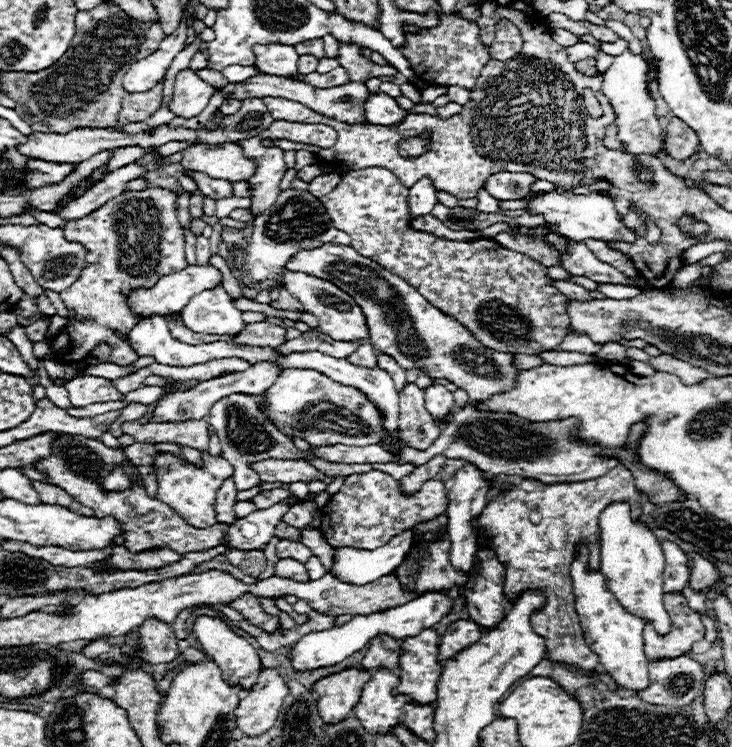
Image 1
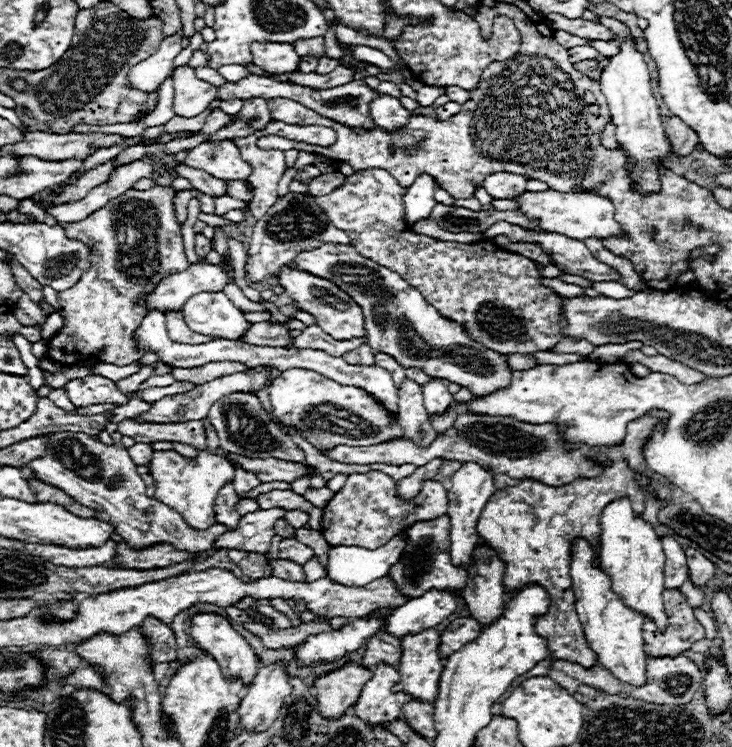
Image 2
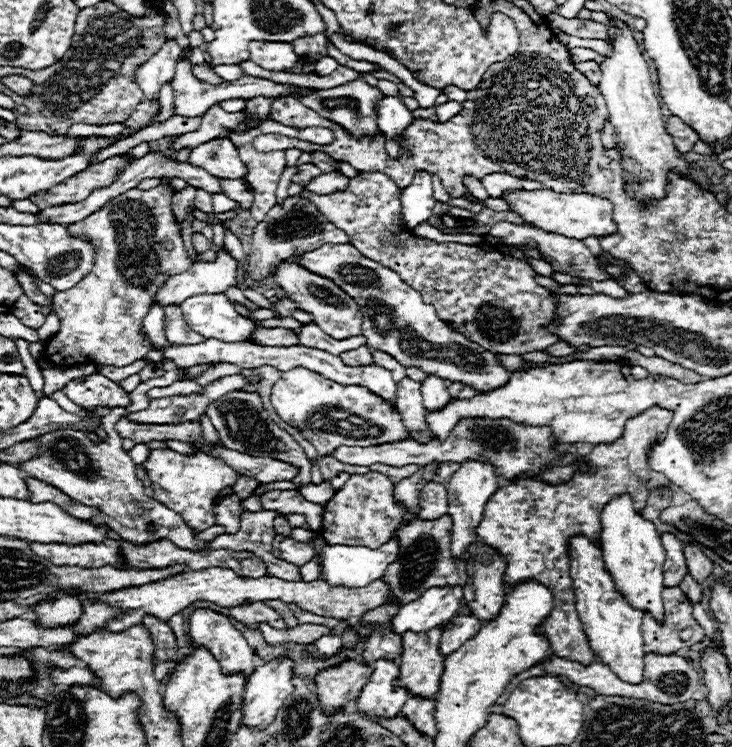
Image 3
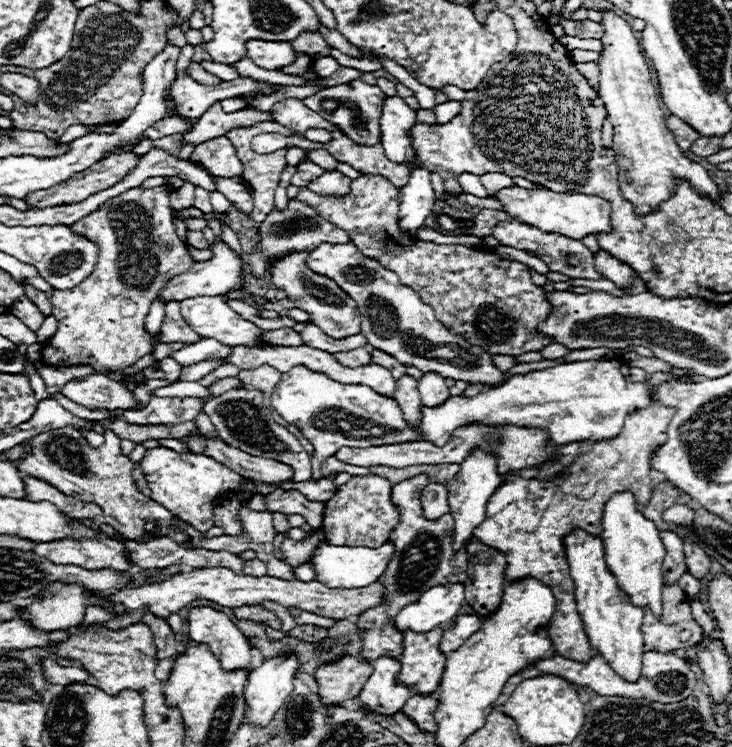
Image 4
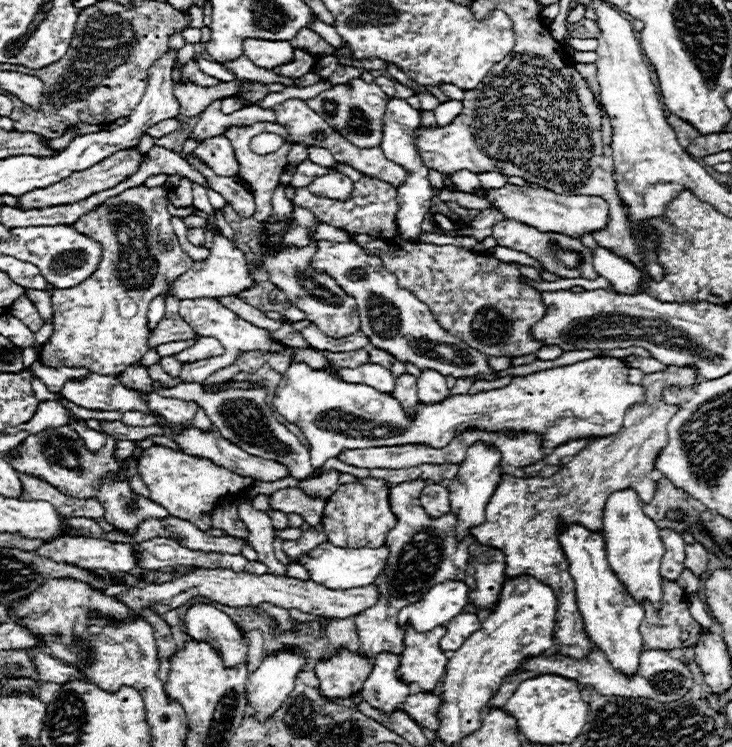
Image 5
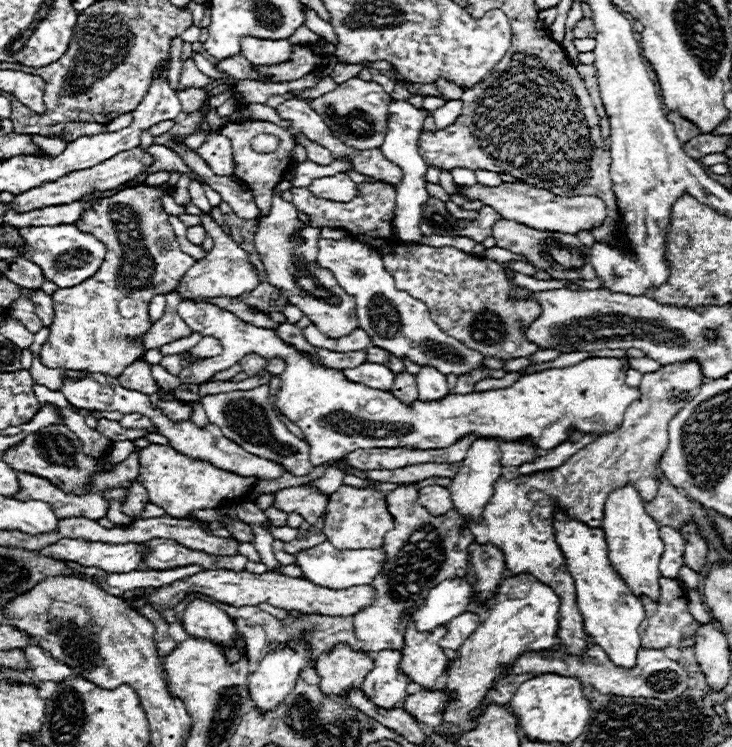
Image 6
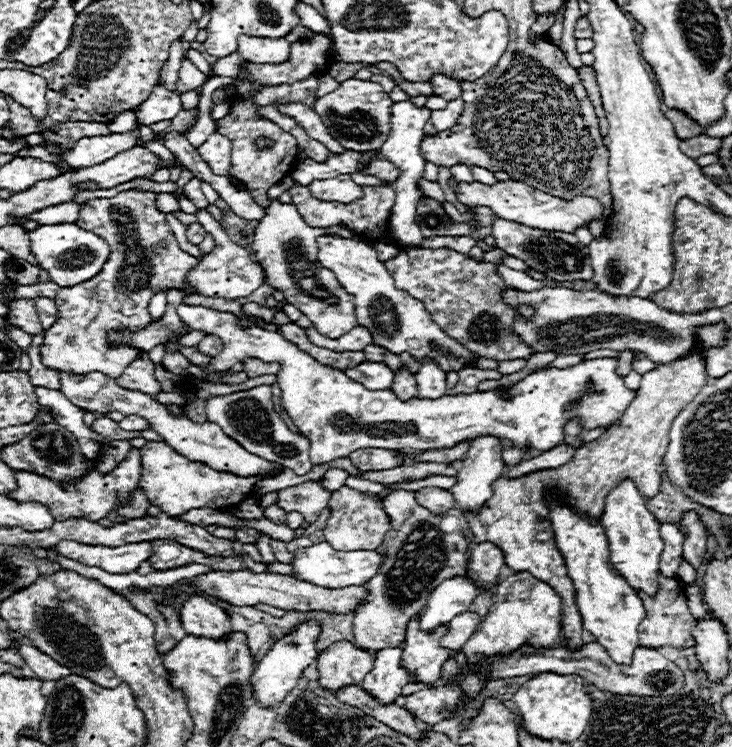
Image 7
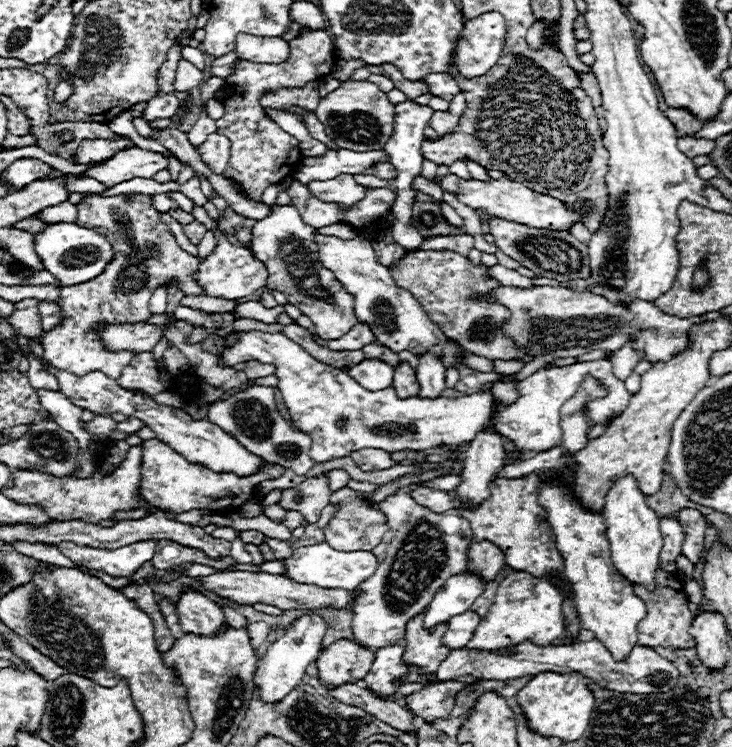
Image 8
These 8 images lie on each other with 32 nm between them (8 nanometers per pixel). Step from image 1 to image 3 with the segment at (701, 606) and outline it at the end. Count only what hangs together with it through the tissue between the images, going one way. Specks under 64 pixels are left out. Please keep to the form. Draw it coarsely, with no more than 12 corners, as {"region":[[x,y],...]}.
{"region":[[692,576],[682,580],[680,590],[690,604],[700,604],[702,586]]}

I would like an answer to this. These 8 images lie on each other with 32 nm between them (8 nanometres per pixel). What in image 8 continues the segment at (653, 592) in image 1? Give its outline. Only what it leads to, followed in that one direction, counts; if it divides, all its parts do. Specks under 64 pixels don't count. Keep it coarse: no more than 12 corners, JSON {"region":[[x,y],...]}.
{"region":[[632,476],[606,494],[612,564],[654,590],[662,534]]}

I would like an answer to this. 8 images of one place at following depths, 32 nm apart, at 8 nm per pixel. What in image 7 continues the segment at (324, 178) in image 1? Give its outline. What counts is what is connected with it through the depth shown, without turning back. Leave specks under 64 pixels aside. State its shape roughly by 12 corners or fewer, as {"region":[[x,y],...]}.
{"region":[[348,174],[314,180],[316,198],[348,204],[362,196]]}

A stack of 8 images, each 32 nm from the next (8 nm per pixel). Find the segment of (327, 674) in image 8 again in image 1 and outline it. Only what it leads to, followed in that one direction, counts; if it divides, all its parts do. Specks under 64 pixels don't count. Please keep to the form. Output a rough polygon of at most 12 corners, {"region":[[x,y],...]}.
{"region":[[350,668],[314,684],[318,716],[346,720],[372,672]]}

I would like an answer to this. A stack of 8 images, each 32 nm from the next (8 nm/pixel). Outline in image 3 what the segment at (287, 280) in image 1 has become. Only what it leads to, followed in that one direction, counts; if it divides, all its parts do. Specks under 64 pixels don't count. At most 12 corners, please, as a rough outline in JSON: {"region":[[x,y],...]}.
{"region":[[298,260],[274,280],[332,338],[362,334],[358,304]]}

